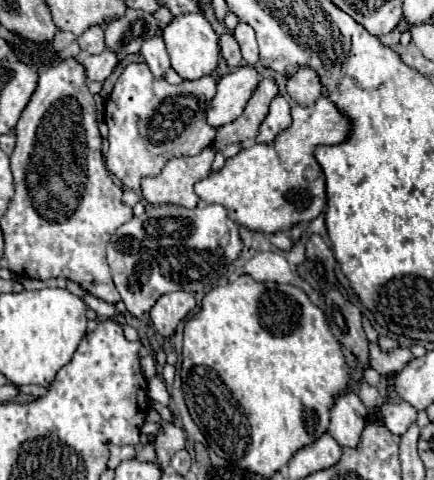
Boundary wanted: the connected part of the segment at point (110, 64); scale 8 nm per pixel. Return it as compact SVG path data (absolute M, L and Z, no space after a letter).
M108 48L102 54L86 56L82 60L82 66L86 68L86 78L88 80L96 80L96 82L104 82L112 74L112 70L114 70L116 64L118 64L118 58Z

